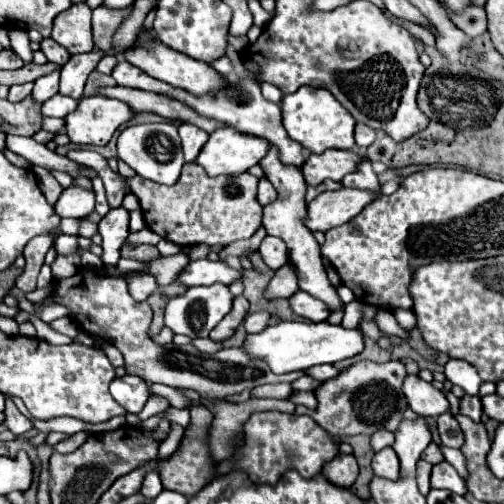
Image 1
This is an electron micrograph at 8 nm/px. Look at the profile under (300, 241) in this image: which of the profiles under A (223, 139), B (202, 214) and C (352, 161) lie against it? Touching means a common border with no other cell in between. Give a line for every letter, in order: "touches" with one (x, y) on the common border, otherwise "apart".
A: touches (265, 154)
B: touches (262, 215)
C: touches (303, 176)

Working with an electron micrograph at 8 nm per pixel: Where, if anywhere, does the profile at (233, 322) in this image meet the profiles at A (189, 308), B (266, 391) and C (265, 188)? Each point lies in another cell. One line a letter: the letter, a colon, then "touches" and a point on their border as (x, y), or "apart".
A: touches (223, 316)
B: apart
C: apart

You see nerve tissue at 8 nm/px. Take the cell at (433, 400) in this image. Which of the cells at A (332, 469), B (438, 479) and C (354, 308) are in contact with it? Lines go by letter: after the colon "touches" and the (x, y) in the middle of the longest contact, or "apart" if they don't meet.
A: apart
B: apart
C: apart

